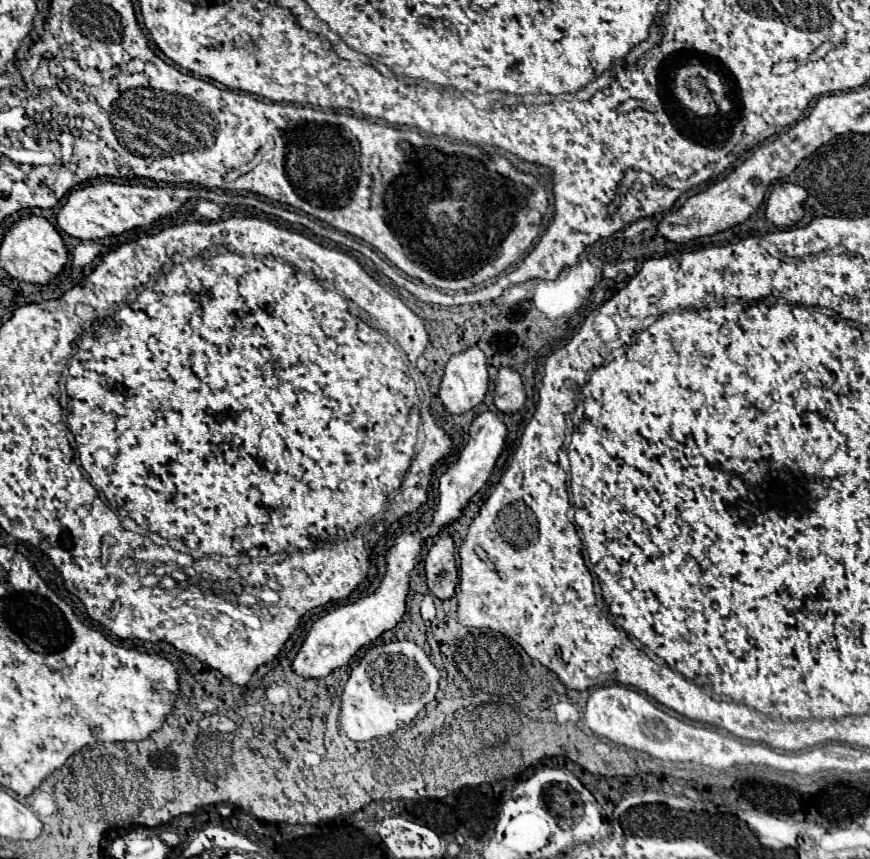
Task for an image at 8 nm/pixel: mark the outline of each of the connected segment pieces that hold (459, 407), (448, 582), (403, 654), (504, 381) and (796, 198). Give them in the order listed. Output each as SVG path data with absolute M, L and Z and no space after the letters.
M468 348L454 354L442 376L440 392L450 414L462 414L476 408L488 394L488 360L480 348Z
M450 534L440 536L432 544L424 560L424 570L426 570L428 588L434 596L438 596L440 600L454 596L458 584L458 570L454 558L454 540Z
M390 642L370 648L352 670L342 694L340 724L350 740L380 738L408 726L438 692L440 672L428 654L414 642Z
M500 368L496 378L494 404L502 412L518 412L526 402L524 378L514 368Z
M776 182L766 200L766 218L778 228L790 228L804 216L806 190L798 184Z

